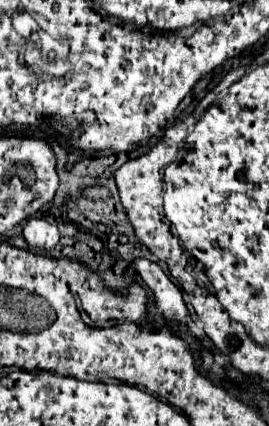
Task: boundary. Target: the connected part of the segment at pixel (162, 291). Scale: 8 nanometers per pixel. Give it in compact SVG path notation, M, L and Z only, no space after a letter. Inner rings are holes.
M137 259L133 263L133 269L149 285L149 291L153 293L157 307L165 313L165 317L175 319L179 325L187 325L189 315L181 299L181 291L171 283L171 279L161 271L161 267L149 259Z

